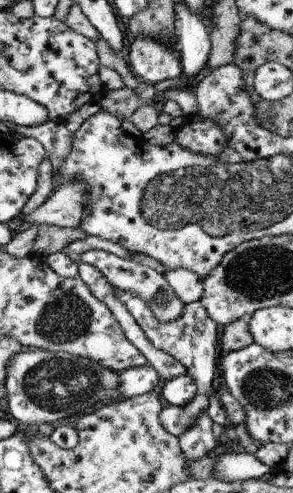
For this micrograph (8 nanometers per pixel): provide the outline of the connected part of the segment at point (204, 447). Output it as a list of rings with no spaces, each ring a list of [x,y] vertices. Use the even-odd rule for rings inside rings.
[[[207,409],[203,411],[196,420],[196,423],[178,436],[180,449],[185,458],[189,460],[201,460],[205,456],[213,457],[213,448],[217,446],[216,437],[213,435],[211,426],[213,421],[207,414]]]

